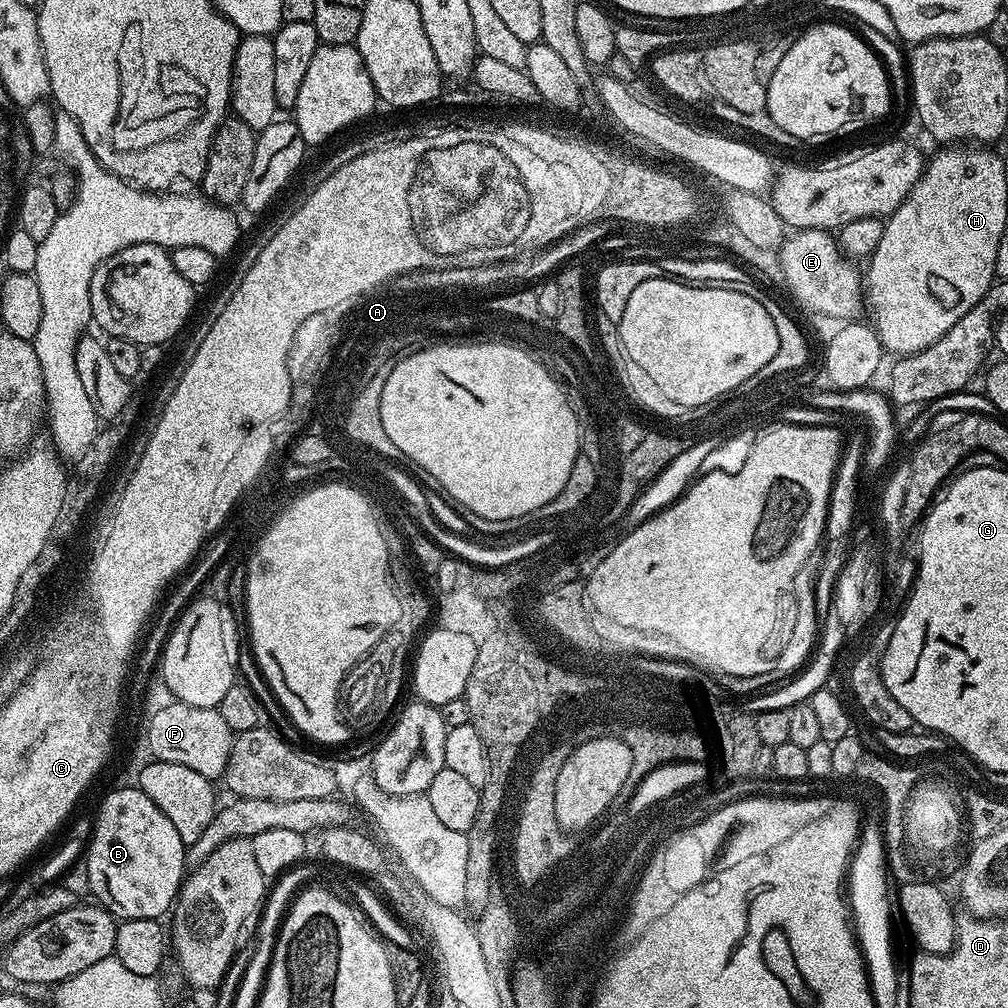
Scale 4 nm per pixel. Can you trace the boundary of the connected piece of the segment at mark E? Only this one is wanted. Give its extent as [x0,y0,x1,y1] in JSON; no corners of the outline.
[778,228,862,322]

